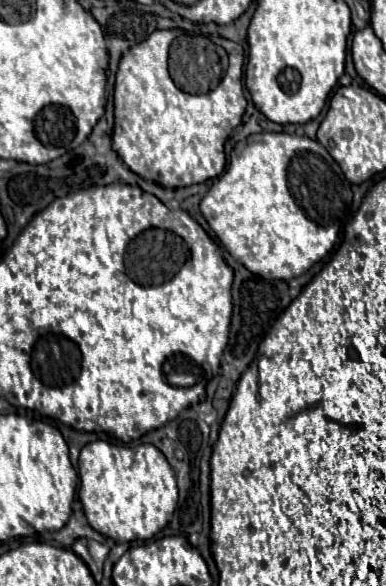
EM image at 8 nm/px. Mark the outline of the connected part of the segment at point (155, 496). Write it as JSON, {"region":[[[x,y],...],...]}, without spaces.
{"region":[[[104,440],[90,442],[80,450],[78,474],[80,474],[78,498],[84,506],[84,514],[88,518],[88,524],[96,532],[112,538],[114,542],[152,539],[169,523],[172,512],[176,508],[176,502],[178,502],[178,488],[176,488],[174,470],[166,462],[164,454],[152,444],[140,444],[140,446],[132,447],[110,444]]]}

